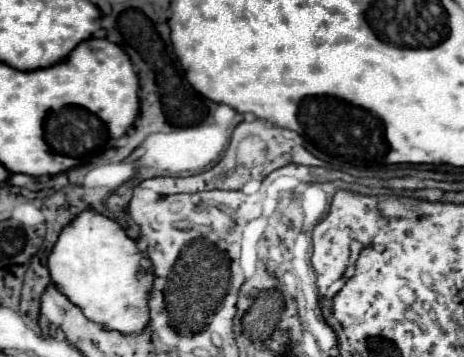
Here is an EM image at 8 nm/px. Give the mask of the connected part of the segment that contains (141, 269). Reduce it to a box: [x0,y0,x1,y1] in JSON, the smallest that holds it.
[48,208,154,334]

